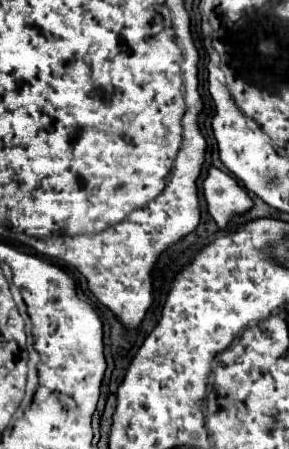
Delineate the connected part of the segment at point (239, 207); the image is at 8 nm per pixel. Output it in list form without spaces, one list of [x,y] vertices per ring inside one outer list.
[[[215,166],[207,170],[207,178],[203,180],[203,196],[207,200],[209,214],[221,230],[227,228],[233,216],[243,214],[253,206],[253,200],[237,184],[237,180]]]

